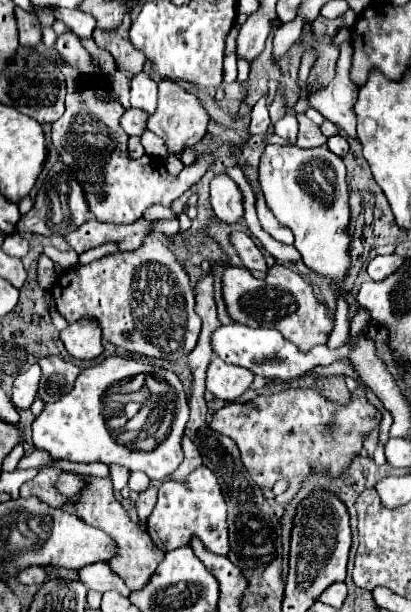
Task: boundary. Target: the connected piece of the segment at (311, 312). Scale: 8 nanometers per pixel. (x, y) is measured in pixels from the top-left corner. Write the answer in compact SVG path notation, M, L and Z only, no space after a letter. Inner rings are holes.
M233 232L231 242L239 250L239 256L243 256L243 264L245 264L245 268L227 268L223 272L223 296L231 318L239 324L253 328L257 326L275 328L287 340L297 344L303 352L313 348L315 344L325 344L329 332L333 330L333 316L313 296L313 288L291 266L275 264L273 268L267 268L261 250L247 234ZM249 266L267 270L267 278L265 280L253 278Z

